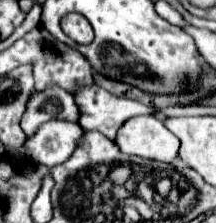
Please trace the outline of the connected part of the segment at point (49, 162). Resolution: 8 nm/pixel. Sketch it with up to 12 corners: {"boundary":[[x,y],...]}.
{"boundary":[[47,121],[25,143],[27,159],[47,167],[73,153],[83,129]]}

